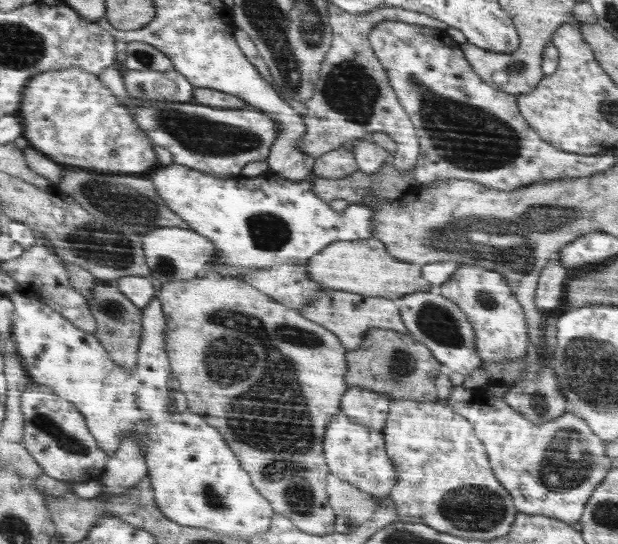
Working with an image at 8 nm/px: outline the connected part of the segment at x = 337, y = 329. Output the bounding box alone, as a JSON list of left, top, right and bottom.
[299,291,410,351]

